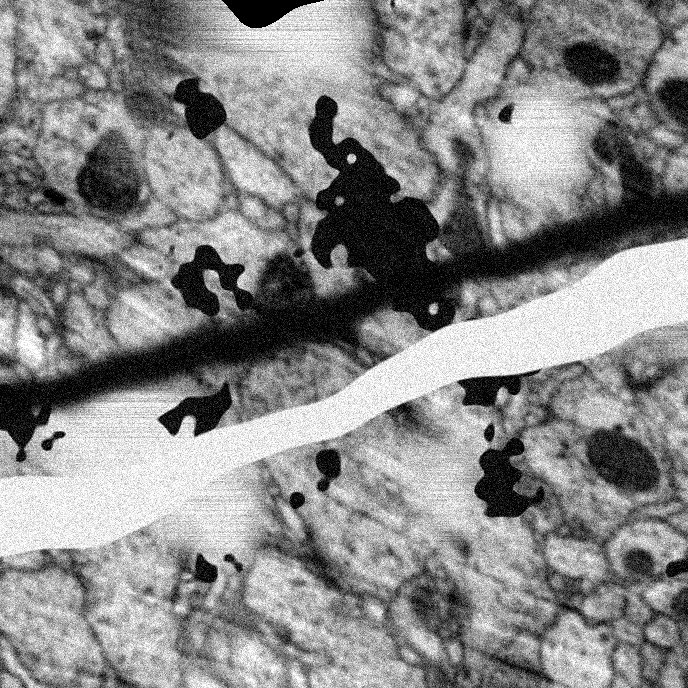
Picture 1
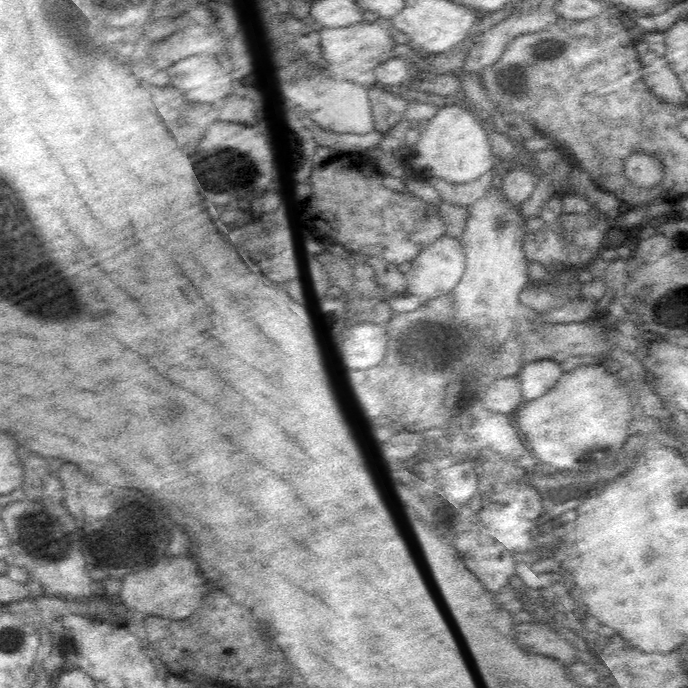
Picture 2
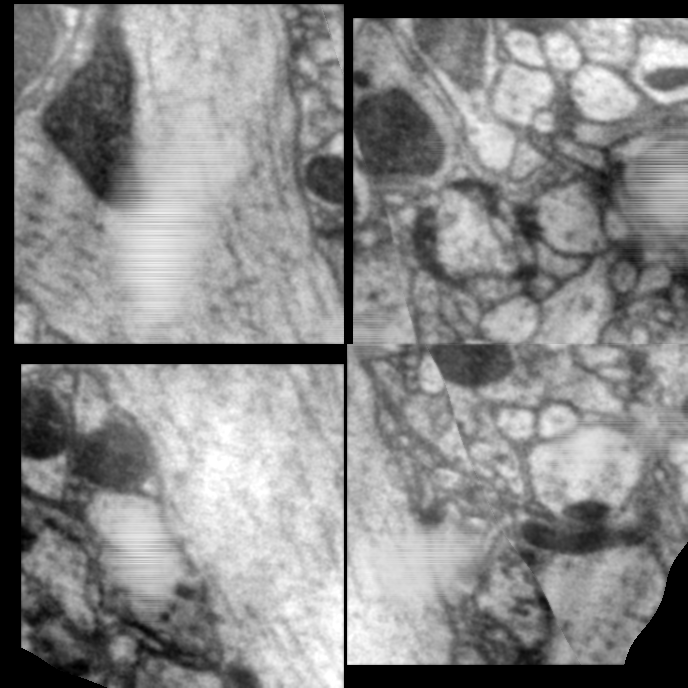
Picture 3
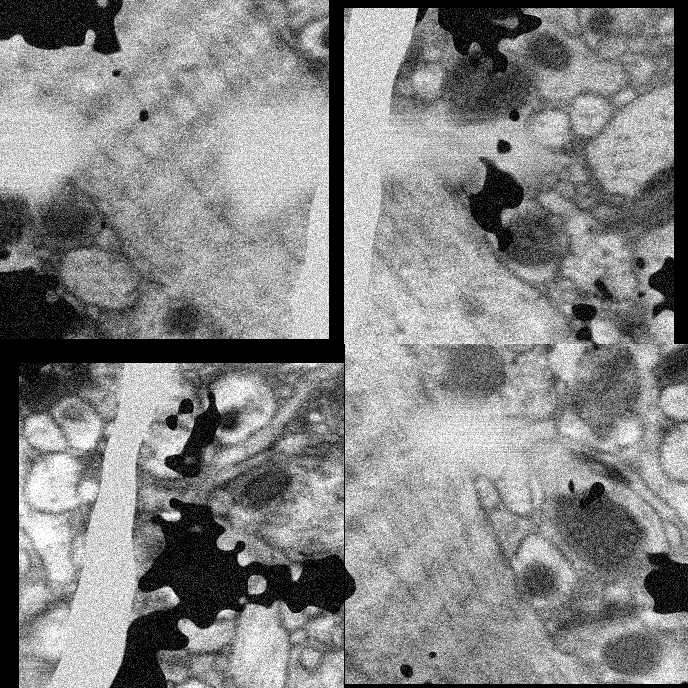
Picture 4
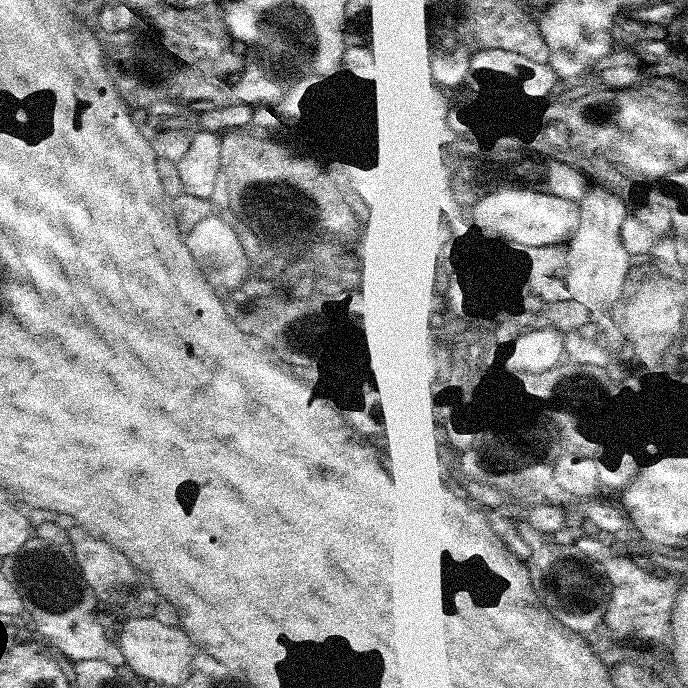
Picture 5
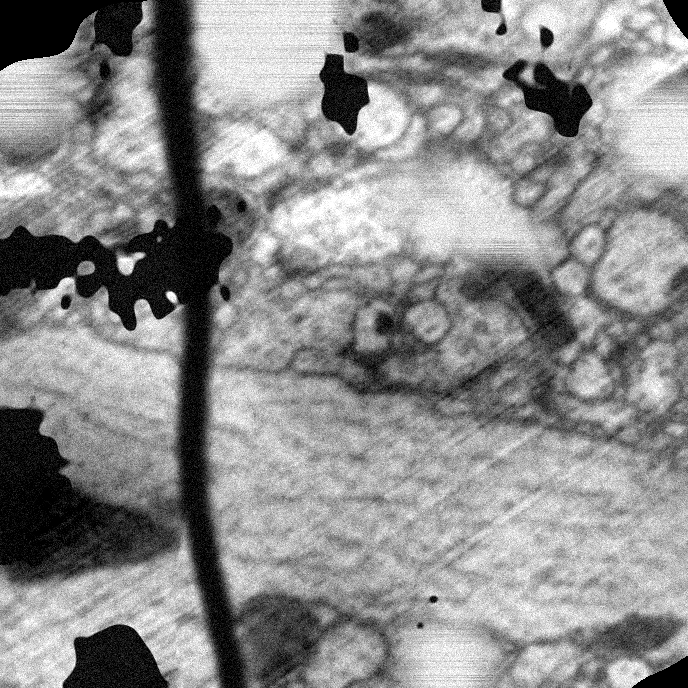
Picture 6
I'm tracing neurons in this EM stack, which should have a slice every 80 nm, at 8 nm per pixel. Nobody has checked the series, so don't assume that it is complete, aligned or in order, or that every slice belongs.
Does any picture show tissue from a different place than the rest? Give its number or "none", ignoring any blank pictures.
1

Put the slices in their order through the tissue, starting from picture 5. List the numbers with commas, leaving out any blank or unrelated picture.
5, 4, 3, 2, 6

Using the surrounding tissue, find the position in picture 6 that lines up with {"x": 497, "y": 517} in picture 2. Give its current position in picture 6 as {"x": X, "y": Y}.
{"x": 643, "y": 385}

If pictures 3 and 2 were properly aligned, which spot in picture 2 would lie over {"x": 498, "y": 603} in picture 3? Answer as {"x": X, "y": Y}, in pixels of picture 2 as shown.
{"x": 513, "y": 535}

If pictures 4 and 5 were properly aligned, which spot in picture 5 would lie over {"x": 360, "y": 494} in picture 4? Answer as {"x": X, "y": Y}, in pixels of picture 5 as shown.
{"x": 37, "y": 171}

